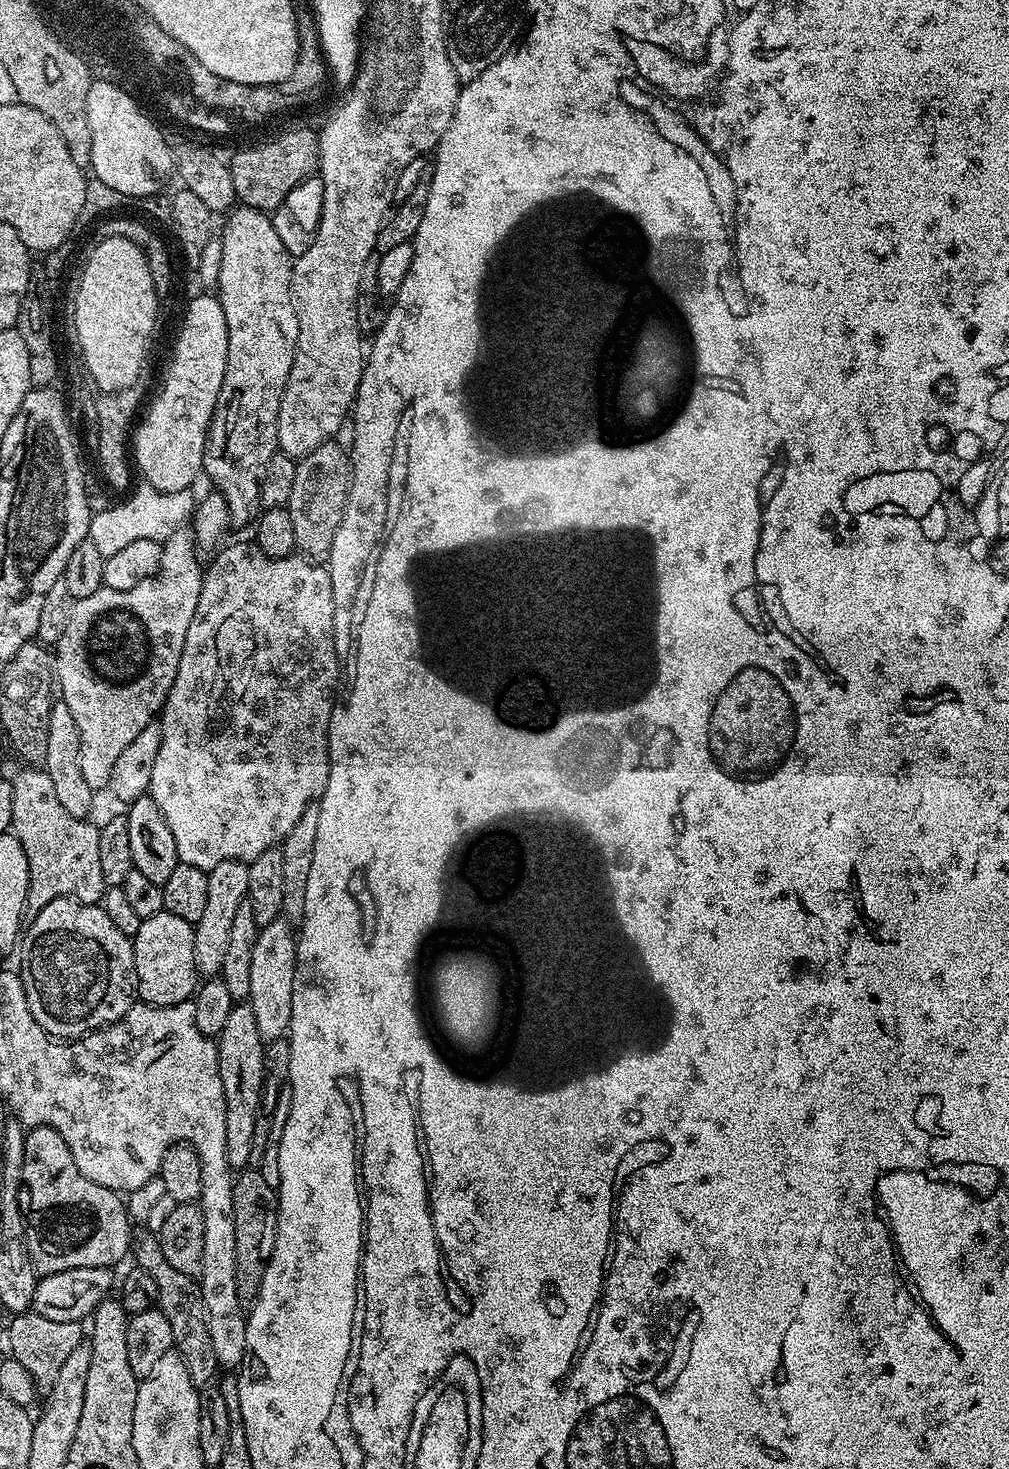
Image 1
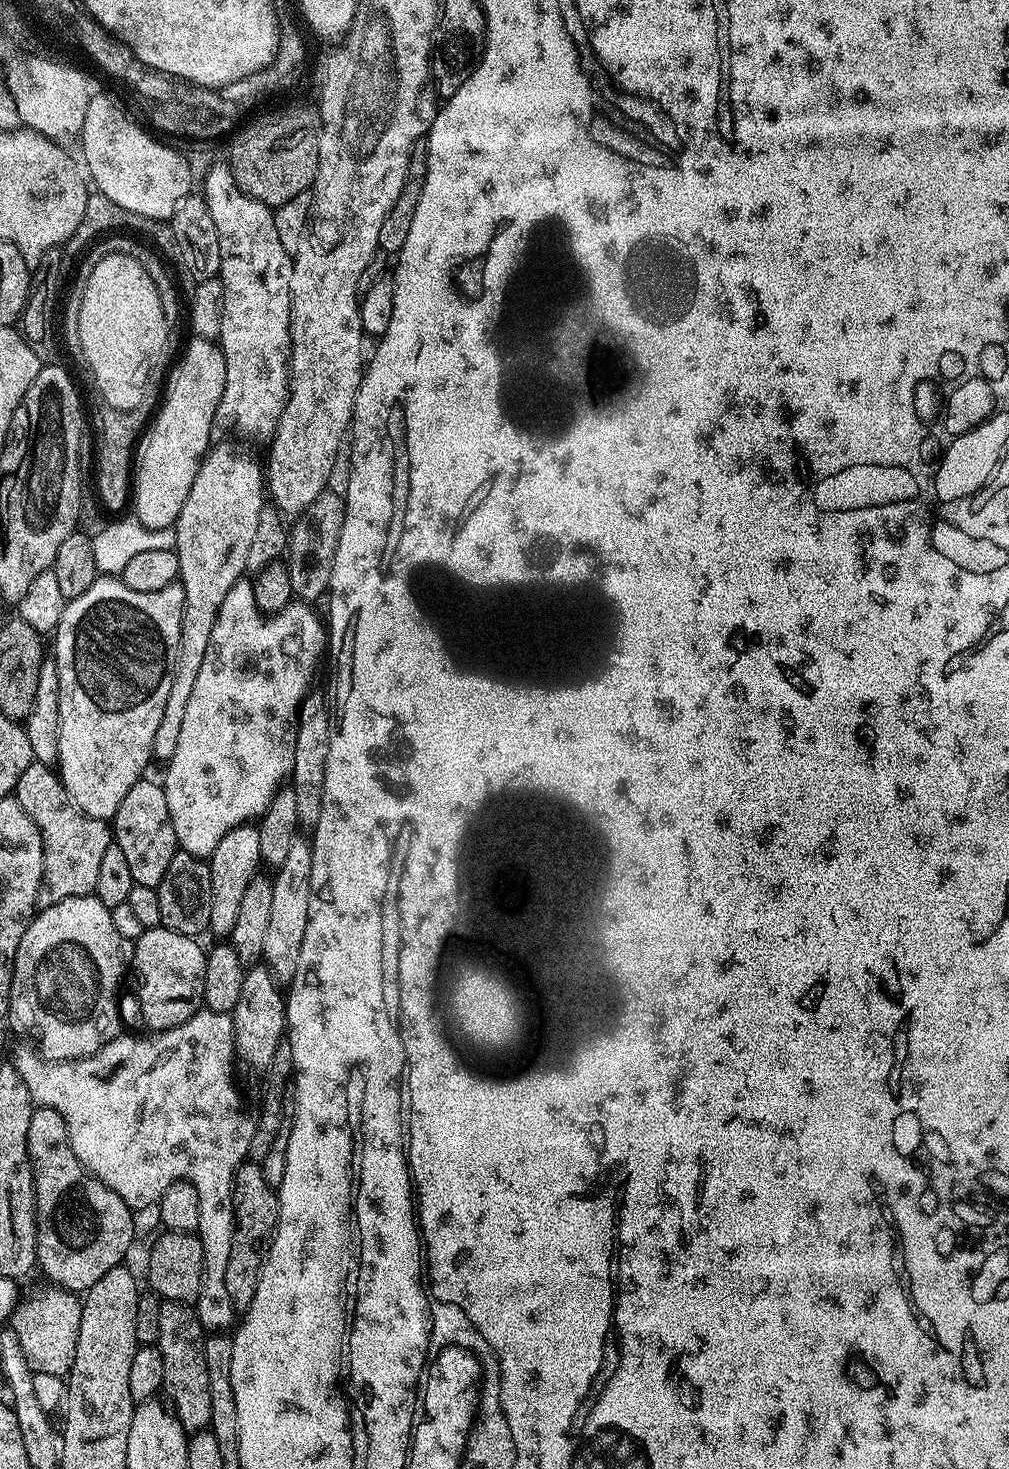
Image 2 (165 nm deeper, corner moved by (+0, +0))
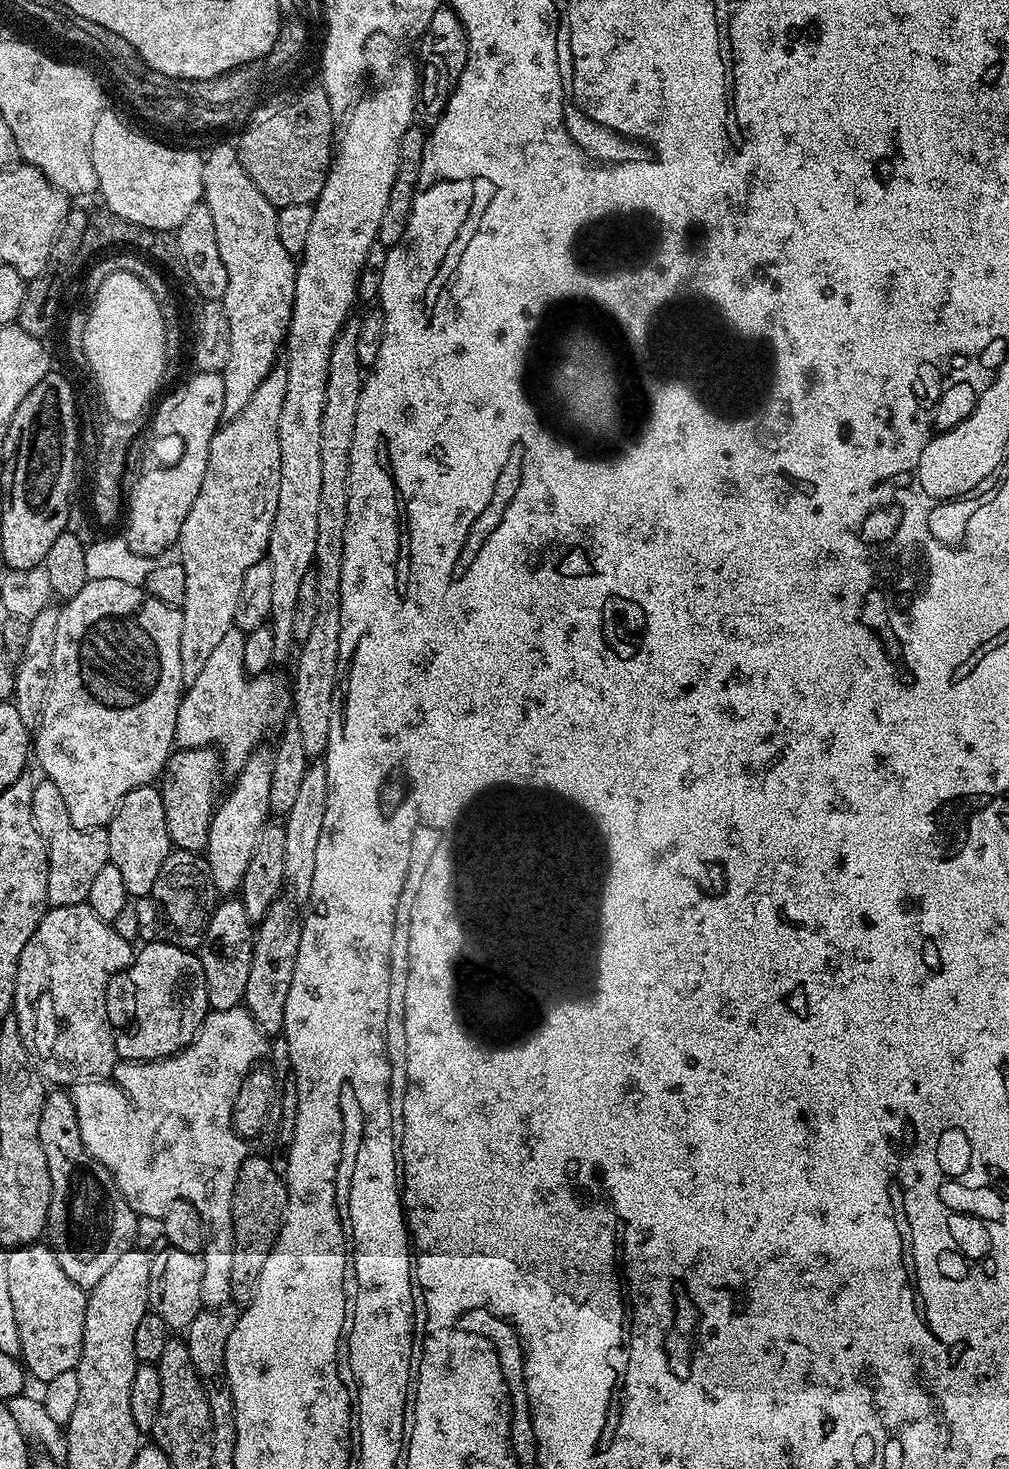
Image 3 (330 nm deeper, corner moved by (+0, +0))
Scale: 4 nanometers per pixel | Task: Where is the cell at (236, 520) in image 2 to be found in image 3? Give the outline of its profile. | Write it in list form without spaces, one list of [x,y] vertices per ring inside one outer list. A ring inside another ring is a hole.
[[[278,362],[254,390],[250,402],[242,406],[242,414],[233,420],[224,420],[210,438],[210,454],[206,462],[206,478],[202,478],[202,490],[190,506],[190,514],[182,522],[178,541],[178,559],[186,570],[186,598],[182,605],[182,638],[178,655],[182,658],[182,678],[185,685],[192,684],[206,667],[210,654],[222,642],[223,636],[236,623],[238,594],[242,590],[242,578],[250,566],[265,559],[268,539],[278,510],[278,486],[282,470],[282,454],[278,446],[278,418],[282,414],[282,402],[286,402],[287,363]]]

